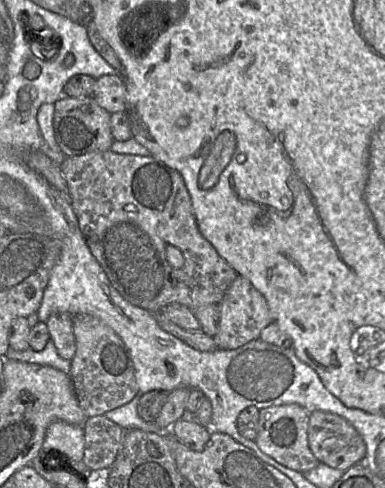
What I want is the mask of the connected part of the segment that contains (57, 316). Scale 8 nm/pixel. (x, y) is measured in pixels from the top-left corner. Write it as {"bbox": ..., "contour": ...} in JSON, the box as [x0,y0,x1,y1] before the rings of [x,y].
{"bbox":[46,312,76,360],"contour":[[[67,312],[54,313],[46,323],[50,340],[53,341],[59,356],[65,360],[72,360],[76,353],[72,315]]]}

